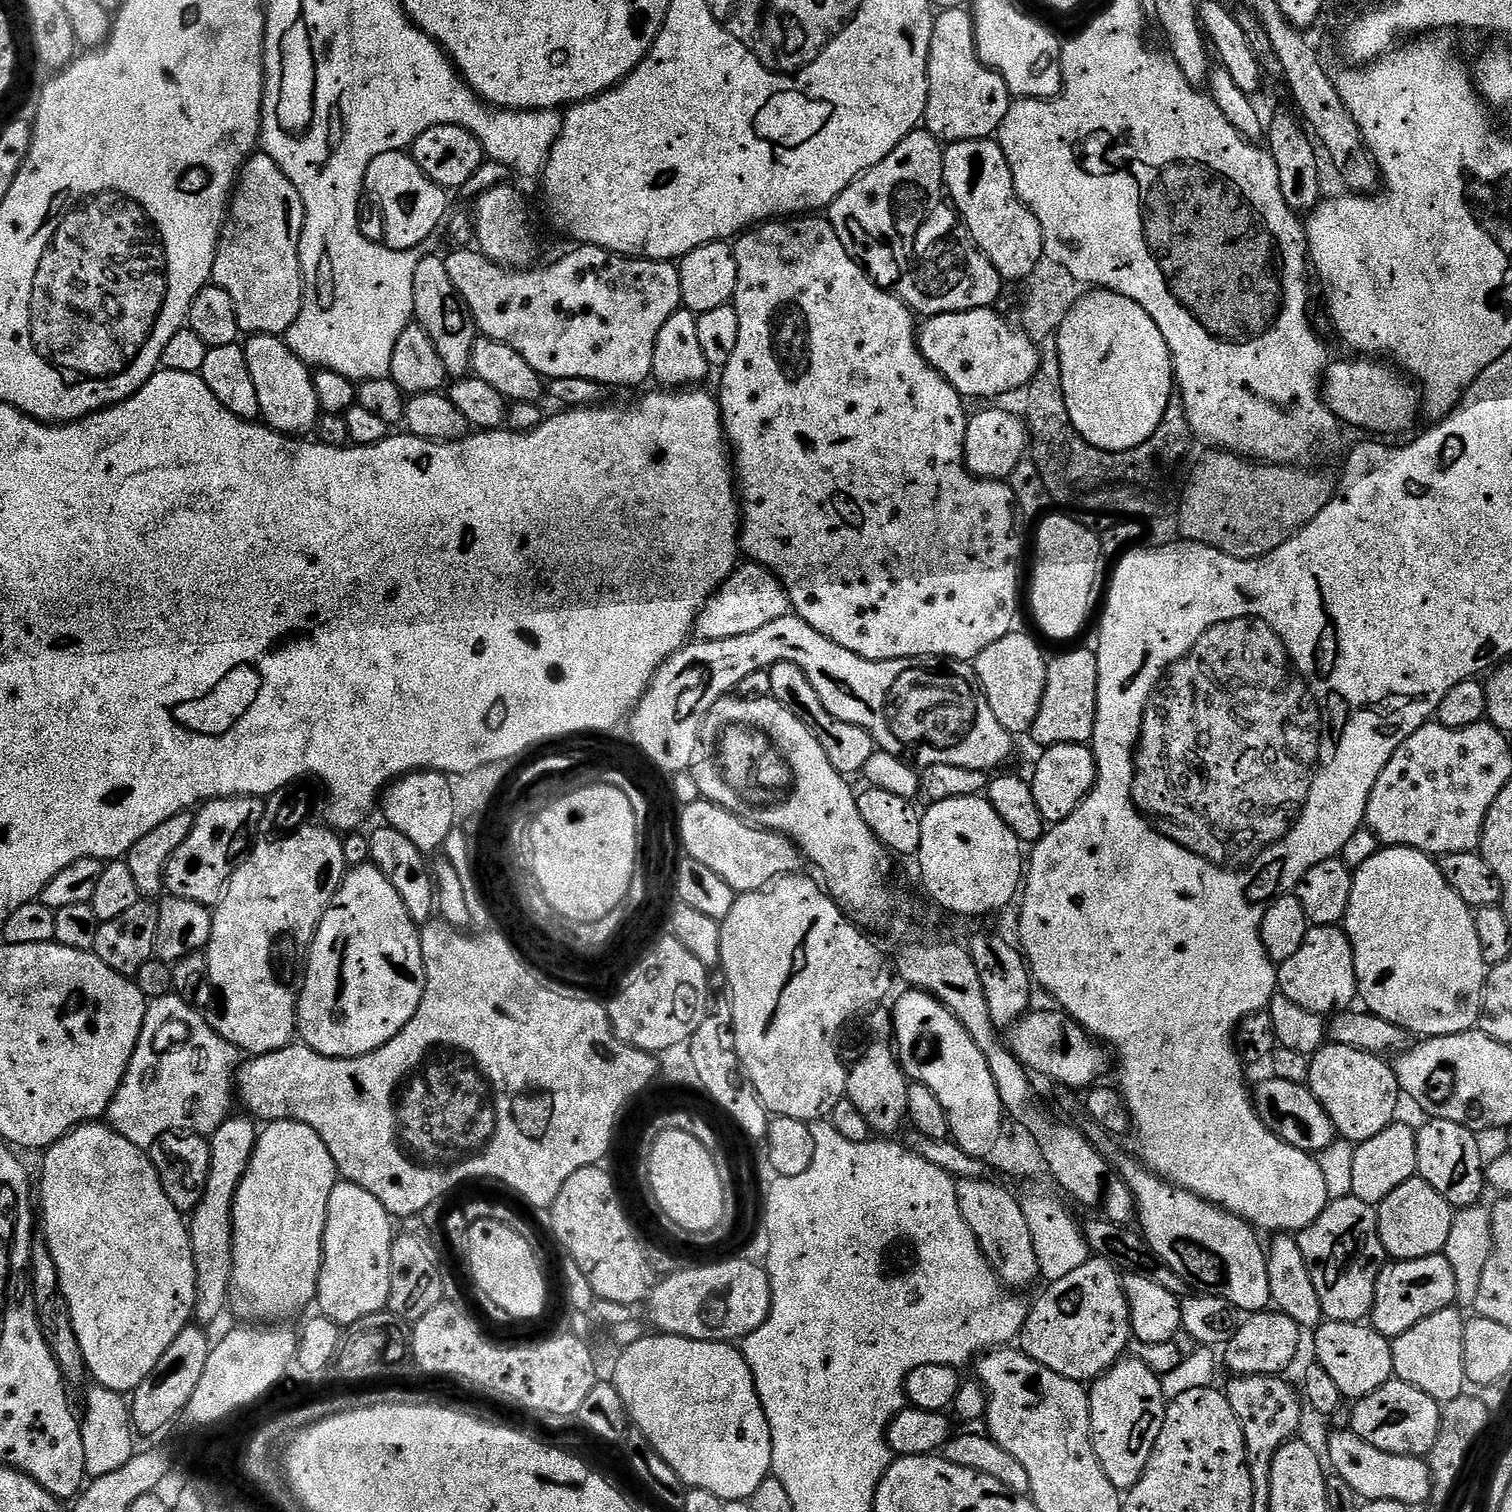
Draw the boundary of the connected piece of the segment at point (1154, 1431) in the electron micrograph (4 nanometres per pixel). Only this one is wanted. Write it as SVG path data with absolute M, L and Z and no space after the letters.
M1121 1358L1109 1372L1099 1376L1091 1385L1088 1392L1088 1409L1090 1410L1090 1430L1092 1431L1092 1445L1094 1454L1110 1482L1118 1490L1133 1488L1142 1478L1146 1470L1146 1462L1156 1445L1158 1434L1162 1430L1162 1422L1166 1411L1166 1397L1162 1386L1161 1377L1144 1360L1128 1360Z

